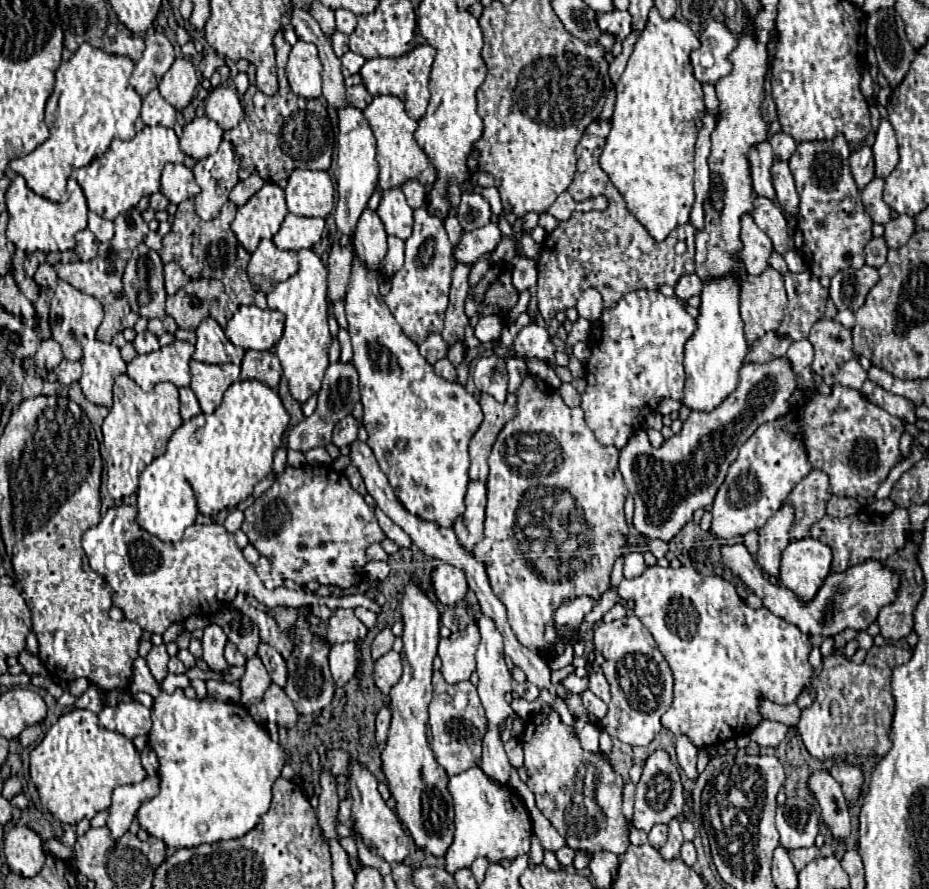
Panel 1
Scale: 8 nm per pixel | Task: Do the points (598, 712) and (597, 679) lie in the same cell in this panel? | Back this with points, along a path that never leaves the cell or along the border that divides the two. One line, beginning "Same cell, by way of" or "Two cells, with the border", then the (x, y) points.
Two cells, with the border (588, 689), (592, 691), (592, 693), (594, 693), (596, 697), (602, 699), (604, 703), (608, 704)

